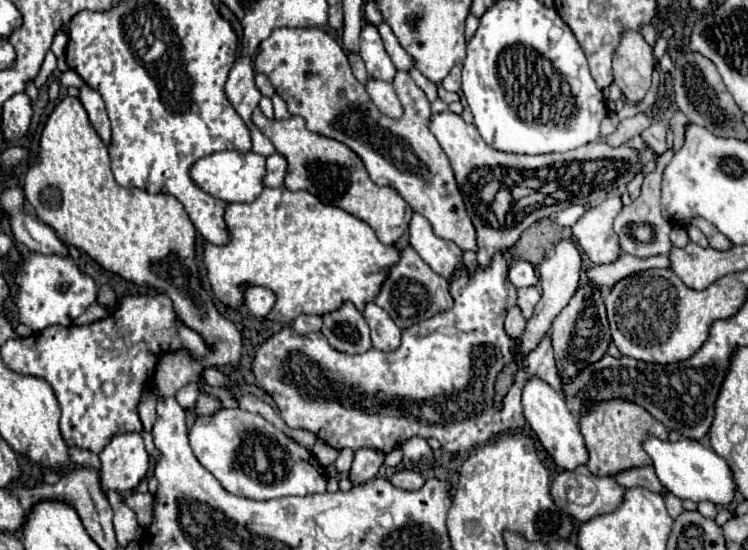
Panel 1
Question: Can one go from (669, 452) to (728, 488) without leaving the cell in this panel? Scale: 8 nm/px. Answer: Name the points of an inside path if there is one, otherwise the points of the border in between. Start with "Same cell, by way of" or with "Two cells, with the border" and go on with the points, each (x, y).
Same cell, by way of (668, 454), (699, 480)

